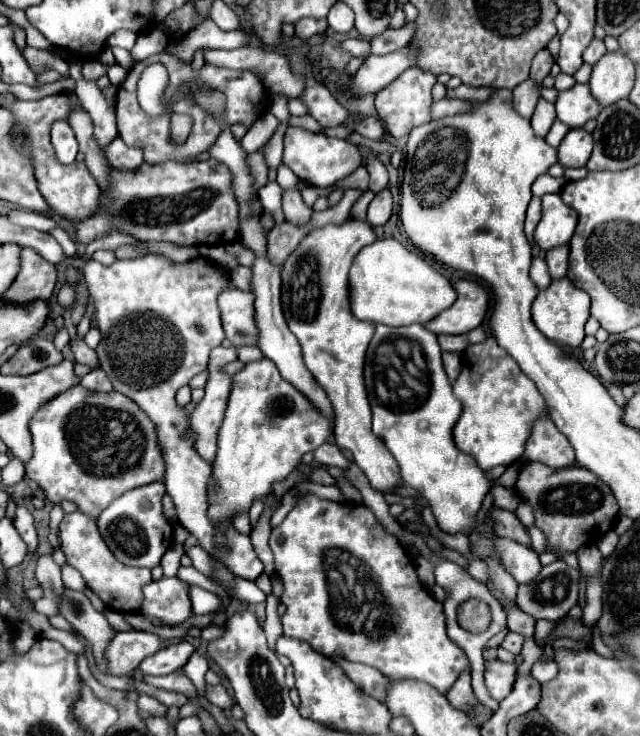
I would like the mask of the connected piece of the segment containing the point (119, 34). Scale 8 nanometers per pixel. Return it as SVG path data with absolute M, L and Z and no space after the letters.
M116 31L110 39L108 39L108 45L110 47L122 47L122 49L132 49L134 47L134 41L136 41L136 33L132 31Z

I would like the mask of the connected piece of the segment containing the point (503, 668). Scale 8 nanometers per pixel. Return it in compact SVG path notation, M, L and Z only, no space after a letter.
M486 659L484 681L490 695L496 701L502 701L512 691L512 683L516 681L516 665L504 663L500 659Z

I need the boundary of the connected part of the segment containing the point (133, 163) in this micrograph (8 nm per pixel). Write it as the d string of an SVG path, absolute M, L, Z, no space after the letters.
M120 137L106 147L106 157L118 169L136 169L144 161L142 151L138 147L128 147Z

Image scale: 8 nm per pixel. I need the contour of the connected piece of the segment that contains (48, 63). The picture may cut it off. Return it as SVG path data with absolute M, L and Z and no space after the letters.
M26 49L24 51L24 59L26 63L30 65L30 69L36 73L36 75L42 75L44 71L48 69L54 69L62 75L68 77L68 63L56 55L50 55L48 51L40 51L40 49Z

